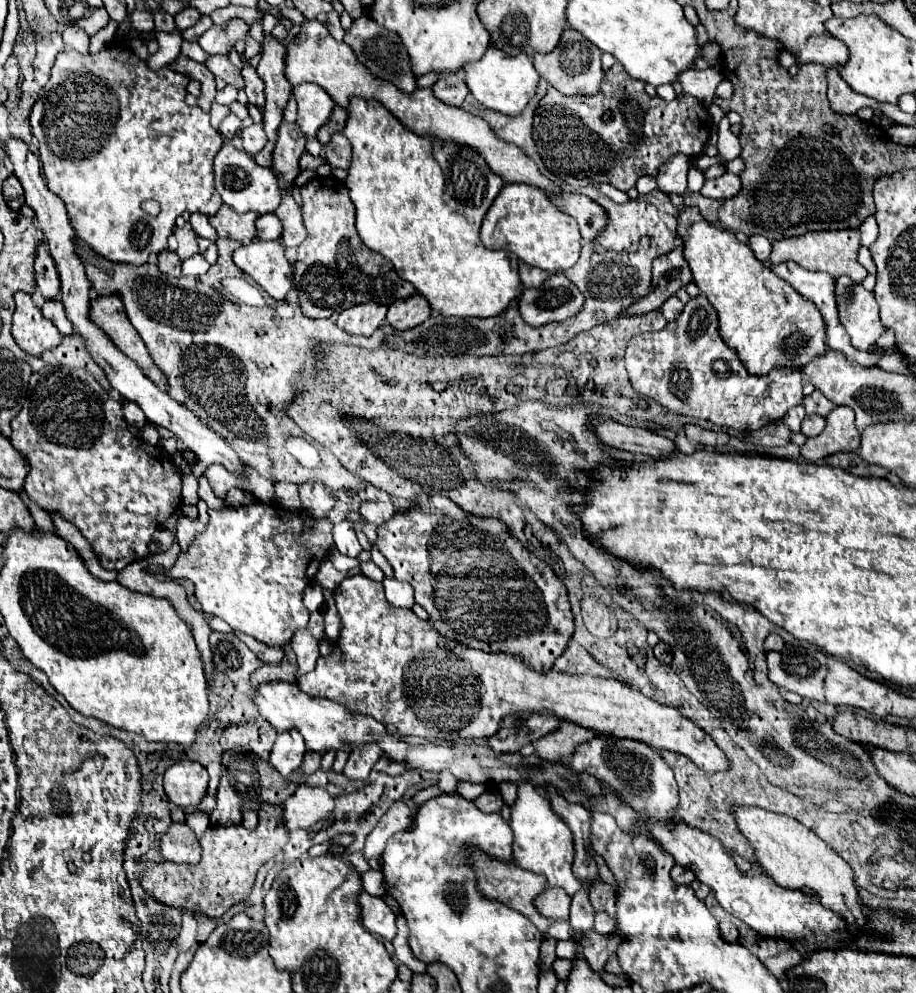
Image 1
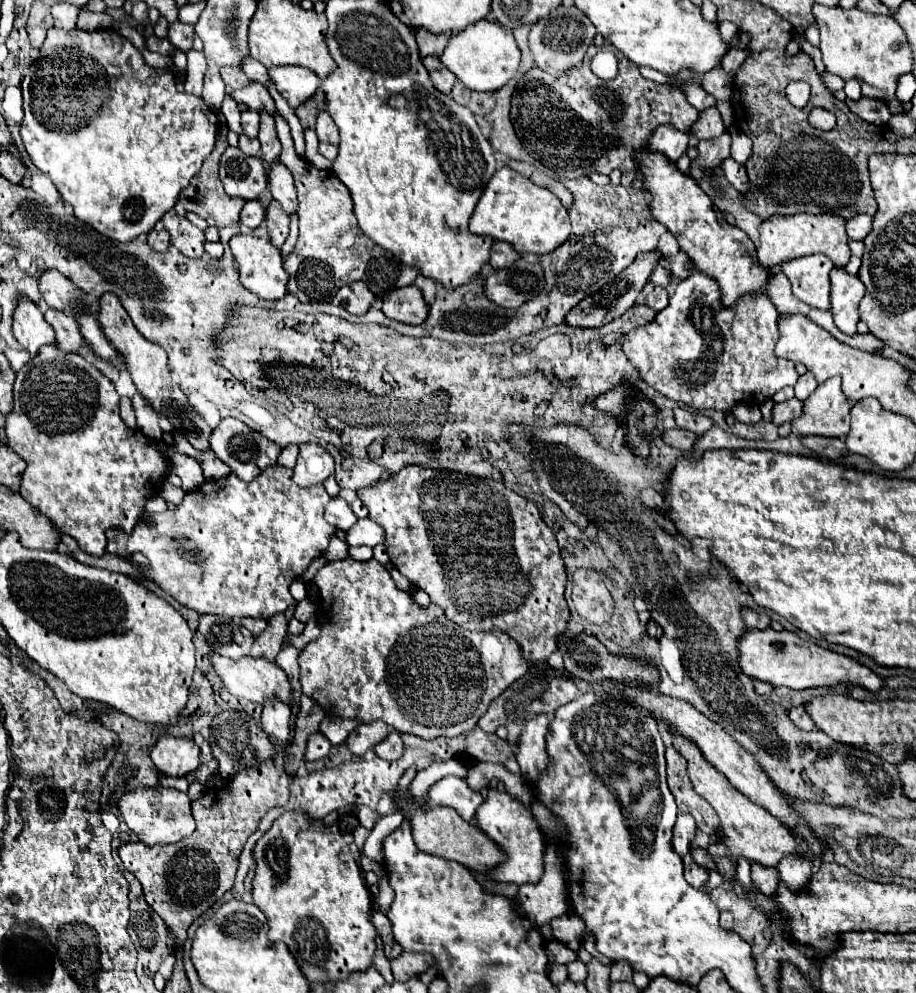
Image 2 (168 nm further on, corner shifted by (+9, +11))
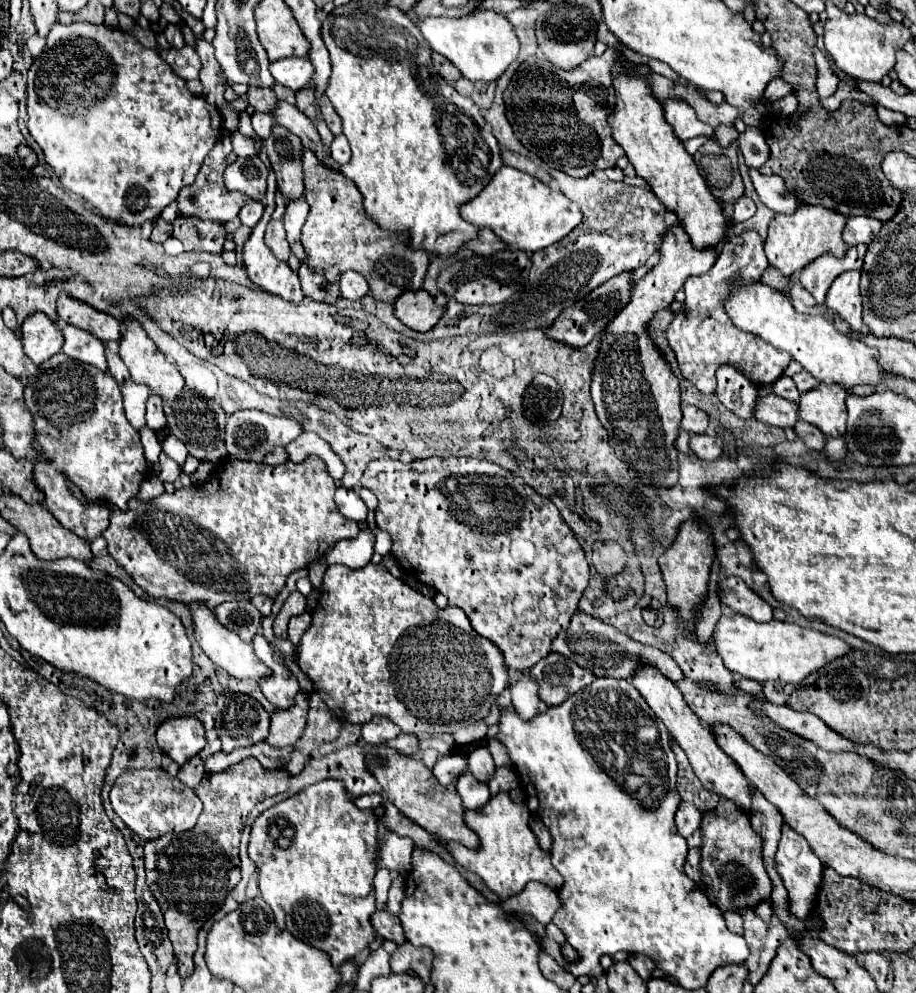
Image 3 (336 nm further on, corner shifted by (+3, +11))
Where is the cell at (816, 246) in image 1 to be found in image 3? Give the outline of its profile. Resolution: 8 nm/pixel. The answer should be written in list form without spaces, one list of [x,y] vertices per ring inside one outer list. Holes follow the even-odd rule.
[[[800,206],[796,214],[778,214],[768,228],[766,236],[766,256],[768,262],[778,268],[784,276],[796,276],[804,266],[814,262],[822,254],[832,254],[832,256],[844,256],[848,246],[842,240],[842,230],[844,230],[846,218],[834,210],[828,210],[824,206]]]

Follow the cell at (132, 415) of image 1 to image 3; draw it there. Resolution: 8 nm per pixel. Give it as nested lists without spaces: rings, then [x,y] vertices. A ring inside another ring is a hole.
[[[152,394],[146,402],[146,426],[154,432],[158,432],[158,430],[162,430],[164,426],[167,426],[162,398],[156,396],[156,394]]]

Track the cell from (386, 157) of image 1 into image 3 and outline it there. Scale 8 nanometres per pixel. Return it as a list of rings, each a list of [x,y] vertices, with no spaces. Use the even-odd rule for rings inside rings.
[[[356,2],[334,8],[322,22],[322,40],[330,52],[332,76],[326,96],[334,104],[350,142],[352,158],[340,172],[354,180],[364,196],[364,208],[384,230],[410,232],[412,248],[452,254],[476,238],[476,226],[460,218],[460,204],[472,200],[502,166],[500,148],[480,114],[466,96],[456,94],[434,68],[430,46],[418,26],[398,8],[362,8]]]

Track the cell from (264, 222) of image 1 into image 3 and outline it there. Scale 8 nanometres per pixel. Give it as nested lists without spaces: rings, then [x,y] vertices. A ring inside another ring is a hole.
[[[248,200],[246,206],[240,208],[240,222],[248,228],[254,228],[256,222],[262,218],[262,210],[264,210],[264,204],[258,202],[258,200]]]

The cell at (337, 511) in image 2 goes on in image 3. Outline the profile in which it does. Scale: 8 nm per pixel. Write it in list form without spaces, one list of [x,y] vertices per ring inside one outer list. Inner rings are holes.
[[[338,488],[336,490],[336,506],[338,510],[346,516],[346,518],[352,518],[356,522],[362,522],[366,520],[366,504],[362,502],[362,498],[354,492],[354,490],[348,490],[348,488]]]

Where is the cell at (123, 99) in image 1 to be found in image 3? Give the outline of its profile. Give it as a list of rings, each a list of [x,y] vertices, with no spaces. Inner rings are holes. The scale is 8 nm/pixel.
[[[56,22],[48,34],[46,48],[36,56],[32,68],[28,70],[28,130],[34,136],[34,140],[40,144],[46,156],[46,164],[50,164],[62,184],[64,190],[80,194],[86,202],[92,204],[96,212],[100,212],[106,218],[122,220],[128,226],[140,226],[146,220],[154,220],[160,216],[160,212],[178,198],[178,192],[184,186],[190,186],[200,170],[200,162],[206,158],[206,154],[212,150],[220,136],[222,128],[222,116],[220,110],[206,102],[202,96],[194,96],[186,88],[186,80],[176,76],[172,68],[160,58],[158,50],[144,48],[132,34],[120,30],[120,28],[108,28],[104,24],[90,24],[90,22],[74,22],[70,26],[64,26]]]

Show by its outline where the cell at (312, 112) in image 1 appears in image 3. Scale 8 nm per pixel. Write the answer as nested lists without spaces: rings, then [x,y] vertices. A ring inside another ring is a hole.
[[[284,58],[270,62],[270,72],[274,80],[286,88],[292,88],[298,92],[300,88],[306,88],[312,78],[312,64],[306,58]]]

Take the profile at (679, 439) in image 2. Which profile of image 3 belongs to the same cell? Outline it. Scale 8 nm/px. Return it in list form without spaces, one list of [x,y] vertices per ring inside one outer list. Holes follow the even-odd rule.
[[[700,434],[690,438],[690,448],[700,460],[718,460],[724,454],[724,444],[720,436],[710,436],[710,434]]]

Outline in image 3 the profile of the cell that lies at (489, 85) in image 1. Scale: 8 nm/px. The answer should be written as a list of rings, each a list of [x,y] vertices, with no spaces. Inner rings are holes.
[[[476,10],[462,18],[424,18],[416,22],[430,48],[446,56],[468,80],[494,82],[518,56],[518,38],[506,16],[494,10]]]

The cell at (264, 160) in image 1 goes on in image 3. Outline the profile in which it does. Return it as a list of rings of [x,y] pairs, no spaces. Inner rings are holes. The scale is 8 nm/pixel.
[[[240,132],[232,134],[232,148],[234,148],[236,156],[252,156],[254,154],[252,138],[248,138],[248,136],[240,134]]]

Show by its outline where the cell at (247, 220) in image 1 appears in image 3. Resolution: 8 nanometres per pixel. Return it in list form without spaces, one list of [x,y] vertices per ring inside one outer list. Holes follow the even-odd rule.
[[[226,130],[224,136],[216,142],[212,152],[208,154],[208,158],[204,158],[194,184],[186,186],[184,190],[180,190],[180,194],[176,198],[180,214],[196,216],[196,218],[202,218],[202,220],[214,220],[214,222],[222,222],[222,224],[226,224],[226,222],[230,222],[230,220],[234,220],[238,216],[240,208],[244,206],[244,202],[248,198],[244,194],[240,194],[240,192],[230,192],[224,186],[222,174],[224,174],[224,168],[226,168],[226,156],[230,152],[232,152],[232,140],[230,140],[230,132]]]

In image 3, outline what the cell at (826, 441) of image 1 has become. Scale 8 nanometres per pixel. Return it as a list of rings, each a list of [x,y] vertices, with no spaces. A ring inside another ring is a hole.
[[[818,384],[800,396],[800,420],[818,426],[826,436],[842,436],[846,426],[846,390],[840,384]]]

